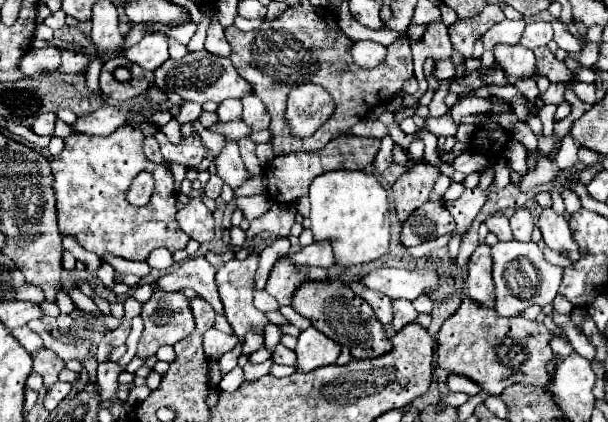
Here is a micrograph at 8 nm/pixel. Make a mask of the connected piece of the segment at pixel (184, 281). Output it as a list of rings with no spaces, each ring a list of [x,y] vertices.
[[[193,256],[171,268],[155,284],[163,290],[183,290],[193,288],[201,298],[205,298],[217,314],[223,314],[223,304],[219,302],[215,286],[215,268],[205,260],[205,256]]]

